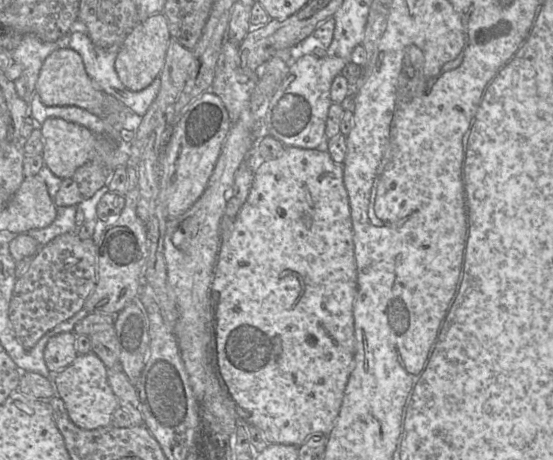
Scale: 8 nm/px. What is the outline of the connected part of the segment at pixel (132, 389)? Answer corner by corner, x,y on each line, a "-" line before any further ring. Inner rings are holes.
120,359
118,365
107,370
107,379
114,395
117,398
119,407
125,410
129,414
132,426
144,425
143,414
140,408
140,402
136,387
129,381
129,379
123,372
120,366

